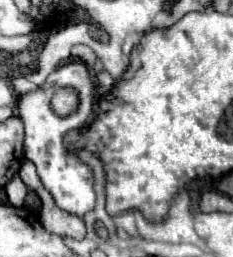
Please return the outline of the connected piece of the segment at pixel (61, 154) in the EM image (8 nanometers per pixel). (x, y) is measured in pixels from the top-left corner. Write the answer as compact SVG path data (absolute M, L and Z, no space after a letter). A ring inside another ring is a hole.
M70 62L70 70L66 70L66 68L56 70L44 86L40 86L34 92L22 94L18 98L18 112L20 112L20 116L24 120L24 126L26 126L26 140L24 140L26 158L30 162L34 162L34 166L38 170L38 176L42 178L42 184L54 196L56 204L62 210L66 210L70 214L78 214L78 216L84 216L86 212L96 208L94 172L86 162L82 162L78 158L76 150L68 150L64 146L64 134L68 134L72 130L78 130L88 122L88 118L92 116L92 108L96 104L96 96L98 96L96 84L94 84L94 78L92 78L90 70L86 68L86 64L84 62ZM62 74L64 74L62 84L72 86L74 90L78 90L78 96L80 96L78 112L70 118L60 118L50 110L50 98L56 90L56 84L52 80L62 80ZM54 130L58 130L58 134L54 134Z

